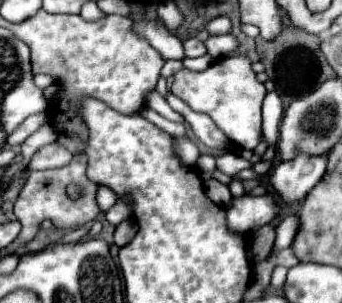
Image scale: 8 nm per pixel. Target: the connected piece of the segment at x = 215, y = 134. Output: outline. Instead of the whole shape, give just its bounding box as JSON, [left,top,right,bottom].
[166,93,230,151]

